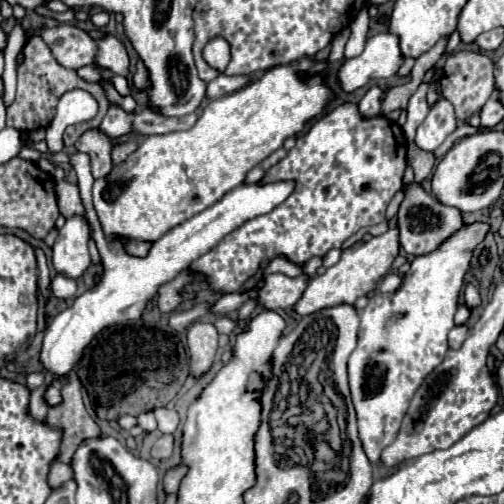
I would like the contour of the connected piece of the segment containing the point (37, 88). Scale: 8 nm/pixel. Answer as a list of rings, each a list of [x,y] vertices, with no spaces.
[[[31,37],[27,41],[27,45],[25,45],[23,51],[25,51],[25,61],[23,61],[23,65],[17,71],[17,97],[15,97],[13,105],[7,109],[7,125],[15,127],[15,129],[23,129],[23,131],[43,129],[43,127],[47,127],[51,123],[51,119],[55,115],[55,107],[57,107],[57,101],[59,101],[59,95],[55,95],[55,93],[63,95],[65,91],[71,91],[71,89],[85,89],[85,91],[89,91],[97,99],[99,113],[91,121],[67,127],[65,145],[71,147],[85,131],[95,129],[101,123],[101,117],[107,113],[109,99],[107,99],[105,91],[103,91],[103,85],[99,85],[99,83],[87,83],[87,81],[83,81],[77,75],[77,71],[65,69],[63,65],[59,65],[57,61],[53,61],[53,57],[49,53],[49,47],[45,45],[45,41],[41,41],[41,37]]]

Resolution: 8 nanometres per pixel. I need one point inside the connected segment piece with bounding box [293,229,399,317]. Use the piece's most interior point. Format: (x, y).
(360, 268)

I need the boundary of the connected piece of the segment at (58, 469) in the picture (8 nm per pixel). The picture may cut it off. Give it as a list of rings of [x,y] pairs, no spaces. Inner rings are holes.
[[[55,461],[51,465],[51,471],[49,471],[49,485],[55,489],[55,487],[61,487],[65,481],[69,481],[73,477],[73,469],[65,463],[59,463]]]

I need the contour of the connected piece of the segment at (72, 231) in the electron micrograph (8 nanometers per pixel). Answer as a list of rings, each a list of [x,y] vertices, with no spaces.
[[[73,215],[59,229],[57,241],[53,245],[53,265],[59,273],[79,279],[89,267],[91,257],[87,251],[89,243],[89,223],[83,215]]]

